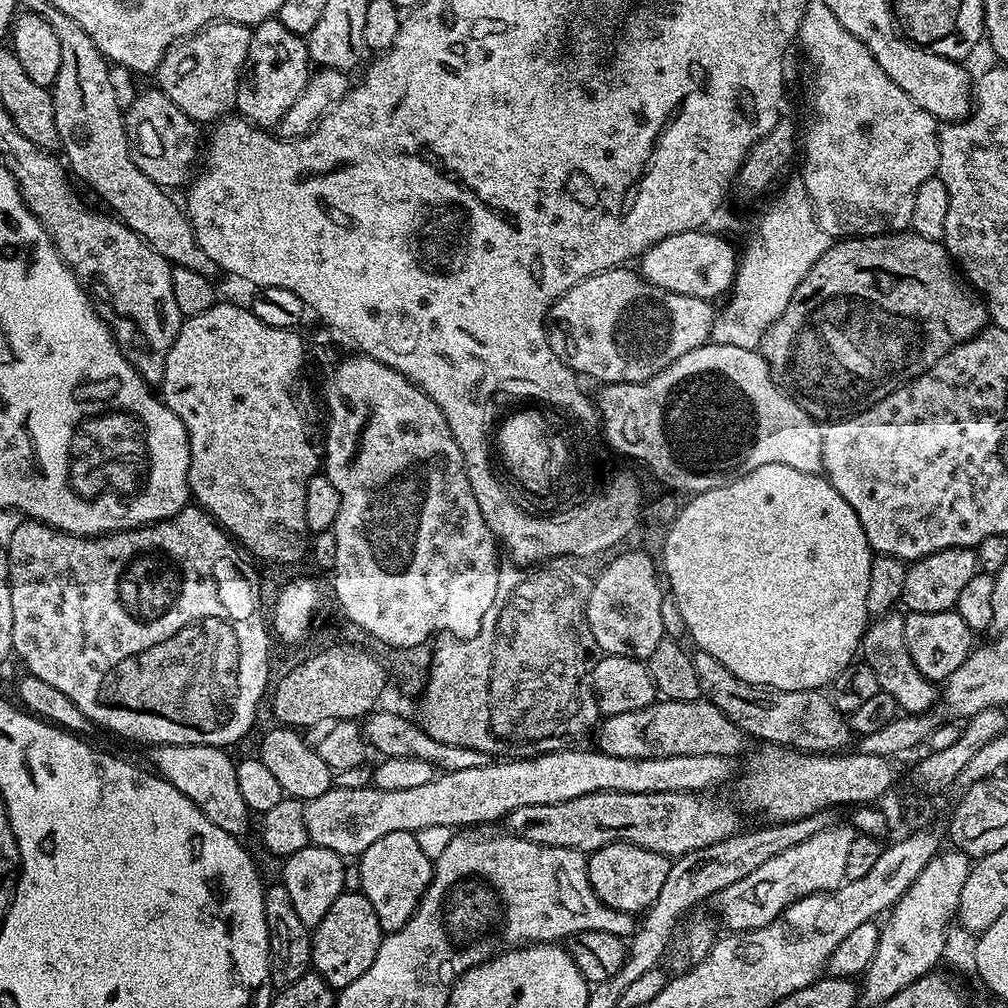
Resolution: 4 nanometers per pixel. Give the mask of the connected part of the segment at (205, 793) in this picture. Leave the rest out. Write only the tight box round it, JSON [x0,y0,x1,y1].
[151,744,250,838]

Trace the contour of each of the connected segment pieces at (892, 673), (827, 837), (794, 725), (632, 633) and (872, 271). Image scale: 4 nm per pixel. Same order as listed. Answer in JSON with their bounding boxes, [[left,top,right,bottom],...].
[[862,610,938,714],[718,822,858,932],[691,650,854,754],[586,552,666,661],[758,230,989,422]]

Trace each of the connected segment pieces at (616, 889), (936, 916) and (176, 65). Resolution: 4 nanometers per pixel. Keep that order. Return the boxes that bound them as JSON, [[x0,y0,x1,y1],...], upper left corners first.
[[587,844,672,914],[862,851,970,1005],[154,20,252,125]]

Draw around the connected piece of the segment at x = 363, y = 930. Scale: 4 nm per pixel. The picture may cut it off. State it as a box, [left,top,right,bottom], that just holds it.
[312,892,382,990]

